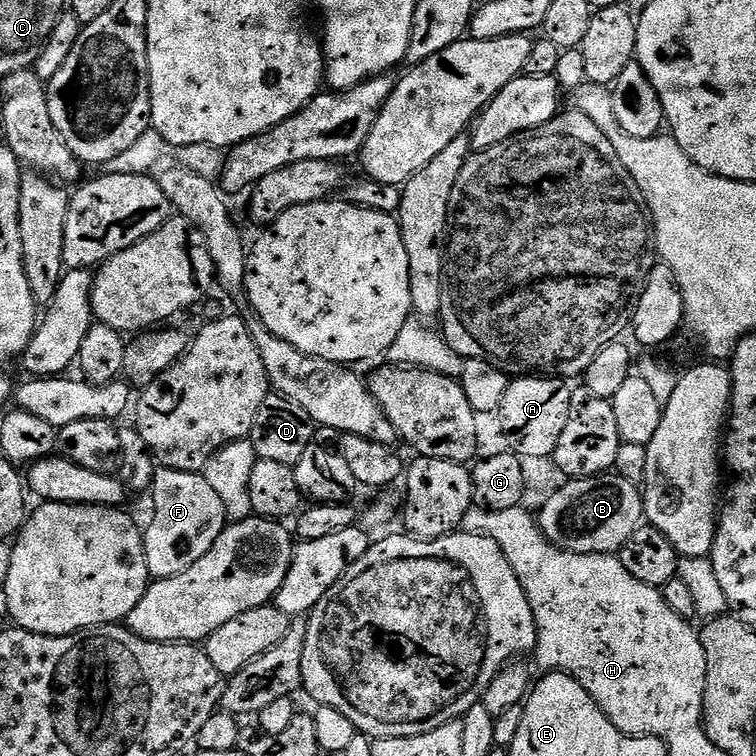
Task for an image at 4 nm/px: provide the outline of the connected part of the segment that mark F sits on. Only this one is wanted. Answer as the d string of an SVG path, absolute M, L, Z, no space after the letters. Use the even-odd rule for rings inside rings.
M163 466L157 467L150 497L152 496L152 521L143 529L146 566L149 577L165 580L182 570L190 570L198 558L210 554L210 546L228 527L230 521L222 498L214 486L200 472L183 472Z

